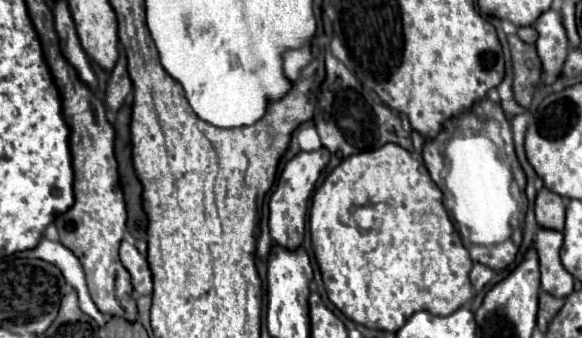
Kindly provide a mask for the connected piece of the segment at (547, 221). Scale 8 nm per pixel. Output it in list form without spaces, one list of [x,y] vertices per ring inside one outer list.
[[[543,188],[535,200],[535,218],[541,228],[563,232],[563,224],[565,224],[563,198],[559,194],[553,194],[547,188]]]

